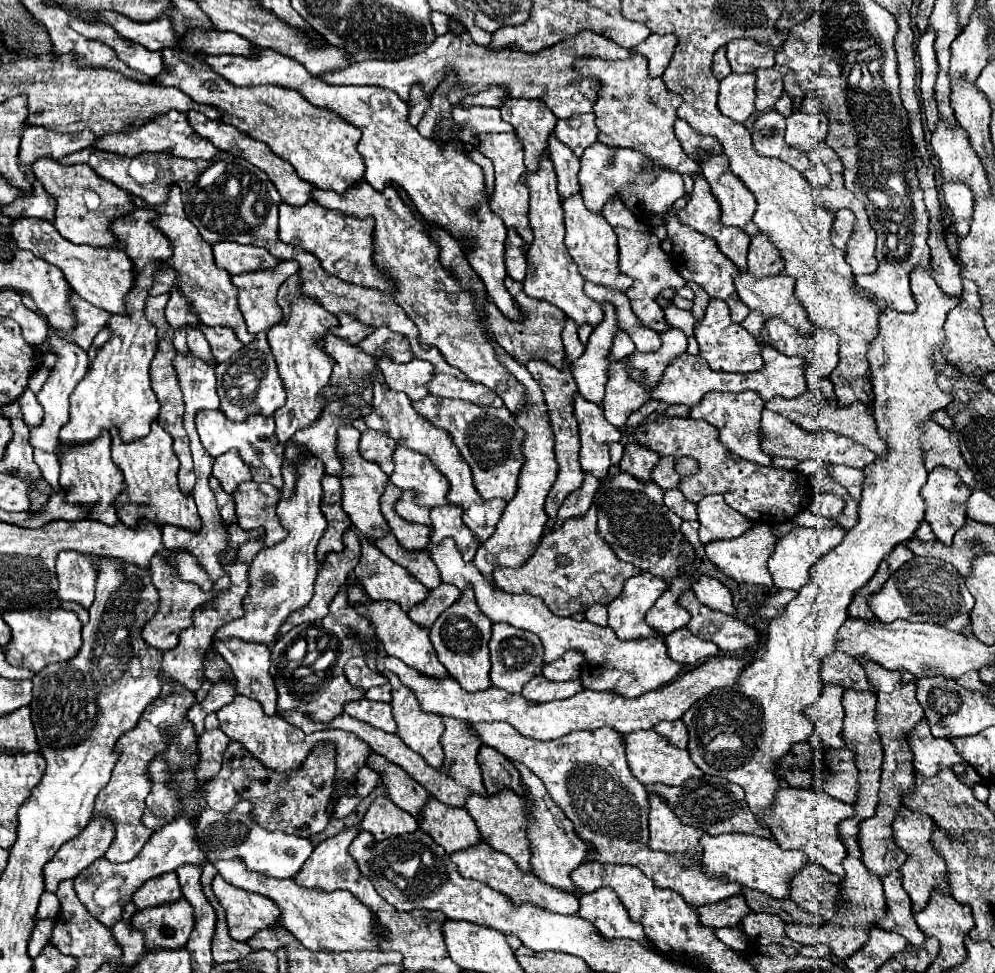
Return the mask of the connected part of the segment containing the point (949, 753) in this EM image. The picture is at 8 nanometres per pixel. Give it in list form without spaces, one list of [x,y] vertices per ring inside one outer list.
[[[922,719],[914,731],[908,733],[908,745],[914,753],[914,767],[922,777],[932,777],[938,773],[938,765],[952,767],[962,763],[962,757],[956,753],[954,745],[948,739],[938,739],[930,733],[926,719]]]

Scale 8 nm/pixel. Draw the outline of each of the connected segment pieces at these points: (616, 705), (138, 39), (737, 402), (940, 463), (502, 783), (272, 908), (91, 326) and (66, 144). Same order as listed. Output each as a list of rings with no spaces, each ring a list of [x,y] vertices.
[[[378,649],[364,651],[362,657],[364,657],[366,665],[376,673],[390,671],[390,673],[398,675],[398,679],[416,693],[424,711],[432,711],[436,715],[448,715],[448,717],[456,717],[456,719],[468,719],[472,723],[506,721],[518,733],[532,737],[532,739],[540,739],[540,741],[558,739],[558,737],[564,737],[564,735],[568,735],[572,731],[580,731],[580,729],[592,731],[598,727],[612,727],[620,733],[632,733],[636,729],[652,729],[658,721],[680,719],[684,715],[684,711],[688,711],[688,707],[692,707],[692,703],[696,703],[698,699],[708,695],[712,689],[734,685],[738,675],[746,667],[746,661],[740,657],[714,657],[714,659],[708,659],[704,665],[684,673],[676,681],[672,681],[652,693],[644,693],[636,699],[624,699],[622,695],[612,695],[612,691],[584,689],[570,699],[550,701],[550,703],[532,703],[532,701],[524,699],[522,695],[512,695],[512,693],[498,689],[498,687],[488,687],[488,691],[466,693],[456,683],[456,679],[452,679],[450,675],[446,675],[444,679],[428,679],[428,677],[420,675],[420,671],[408,667],[404,661],[400,661],[396,657],[390,657],[390,655],[380,657]]]
[[[98,11],[96,17],[104,23],[108,23],[110,27],[114,27],[114,31],[120,37],[134,41],[134,43],[140,43],[150,51],[174,47],[178,43],[178,37],[172,31],[172,21],[166,15],[162,15],[154,21],[148,21],[148,23],[132,21],[116,11]]]
[[[712,391],[708,395],[704,395],[704,399],[700,401],[700,405],[696,405],[690,411],[692,419],[704,419],[710,425],[714,425],[718,429],[718,439],[720,443],[730,449],[732,453],[754,461],[758,465],[772,465],[772,459],[768,455],[764,455],[756,443],[756,435],[760,435],[760,413],[764,409],[764,401],[760,399],[760,395],[756,391],[744,391],[744,393],[720,393],[720,391]]]
[[[930,419],[924,421],[922,447],[924,447],[924,467],[926,467],[926,471],[932,471],[936,467],[948,467],[948,469],[956,471],[956,475],[968,487],[974,485],[974,475],[960,455],[956,437],[952,437],[946,429],[942,429],[938,423],[934,423]]]
[[[484,745],[480,747],[478,765],[482,769],[484,787],[490,795],[498,793],[500,787],[502,789],[510,787],[520,797],[526,793],[520,783],[520,773],[516,773],[516,767],[504,755],[500,755],[500,751],[496,751],[494,747],[484,747]]]
[[[220,875],[212,879],[212,891],[226,911],[226,923],[232,939],[248,941],[256,931],[278,925],[280,909],[272,899],[232,887],[224,883]]]
[[[76,293],[72,295],[72,305],[74,305],[74,313],[76,313],[76,327],[72,329],[68,339],[78,343],[82,349],[88,351],[94,337],[96,337],[96,333],[106,327],[108,313],[94,307],[94,305],[90,305],[88,301],[84,301]]]
[[[24,127],[24,135],[20,141],[20,165],[22,171],[30,181],[34,181],[30,163],[34,163],[40,157],[52,157],[62,159],[74,151],[80,151],[84,147],[90,147],[96,135],[92,131],[82,133],[52,133],[44,127]]]

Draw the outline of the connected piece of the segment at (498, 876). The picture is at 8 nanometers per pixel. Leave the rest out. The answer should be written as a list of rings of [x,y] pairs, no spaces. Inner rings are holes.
[[[484,839],[478,845],[474,845],[472,849],[456,851],[450,857],[458,865],[458,871],[462,877],[482,881],[490,889],[506,895],[516,905],[532,903],[532,905],[542,907],[542,909],[552,911],[552,913],[564,913],[564,915],[576,915],[578,913],[578,897],[576,895],[572,895],[568,891],[556,891],[556,887],[548,887],[548,883],[540,883],[540,879],[536,879],[536,875],[532,875],[532,871],[526,871],[526,873],[520,871],[520,867],[516,867],[512,857],[494,851]]]

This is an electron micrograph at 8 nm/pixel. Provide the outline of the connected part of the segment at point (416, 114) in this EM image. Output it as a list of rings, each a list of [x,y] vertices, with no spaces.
[[[412,85],[410,99],[408,99],[408,111],[410,111],[408,113],[408,123],[412,123],[412,127],[416,127],[428,107],[430,107],[430,99],[424,93],[424,89],[420,85]]]

